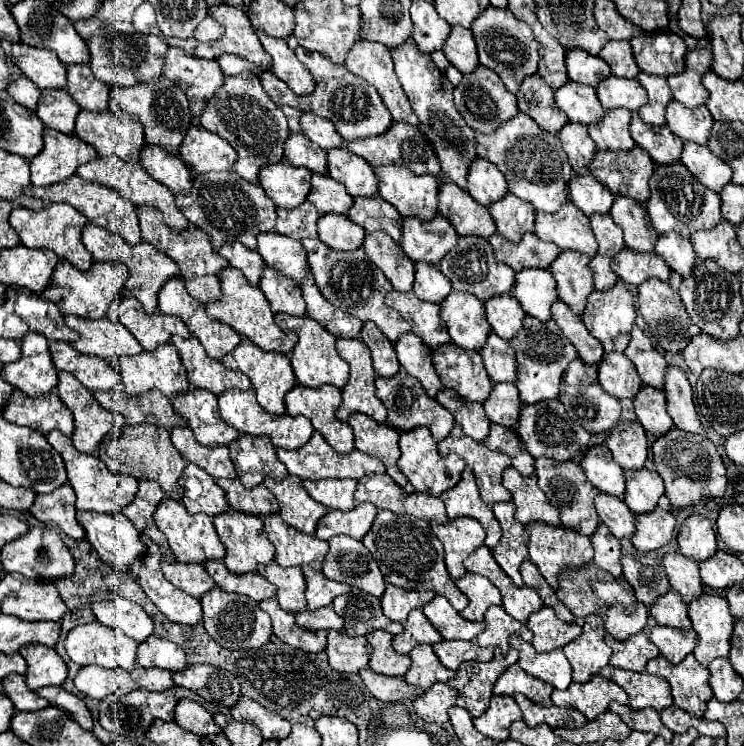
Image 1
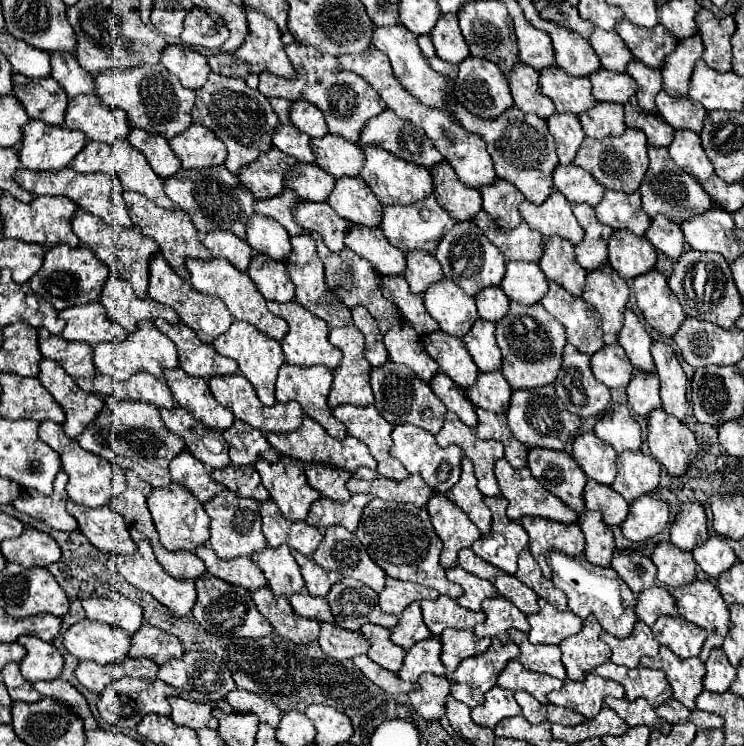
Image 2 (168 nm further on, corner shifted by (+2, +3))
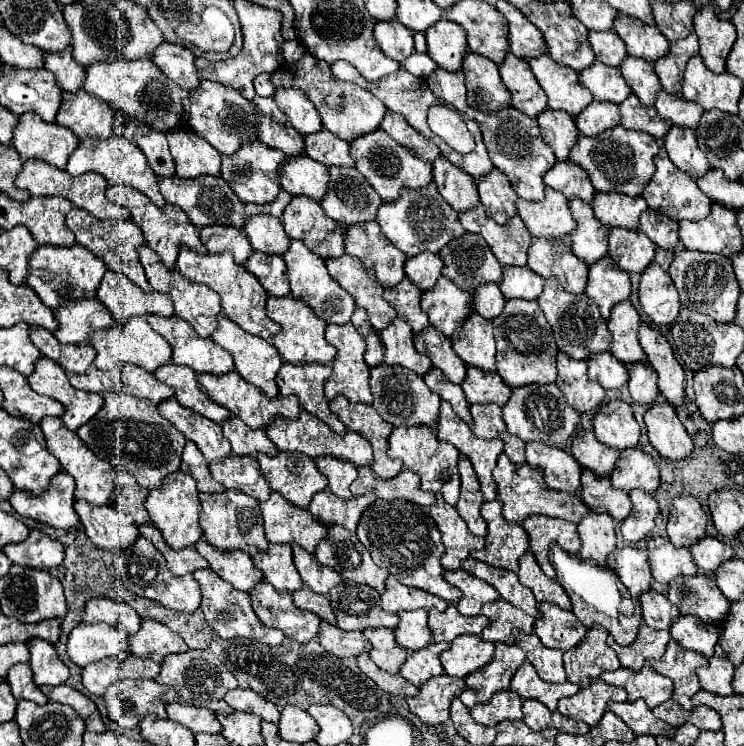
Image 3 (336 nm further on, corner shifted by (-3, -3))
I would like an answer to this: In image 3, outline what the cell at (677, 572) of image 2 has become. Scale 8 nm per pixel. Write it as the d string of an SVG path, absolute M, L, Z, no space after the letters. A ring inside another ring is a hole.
M666 536L648 538L648 562L656 582L668 584L674 576L694 576L698 568L690 556L690 548L676 548Z

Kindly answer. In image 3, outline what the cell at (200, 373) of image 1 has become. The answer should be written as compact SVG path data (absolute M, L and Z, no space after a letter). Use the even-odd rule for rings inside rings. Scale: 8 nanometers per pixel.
M148 314L146 320L154 330L158 330L168 344L172 346L172 362L190 366L196 374L210 372L210 374L226 374L234 370L232 356L212 342L212 338L200 338L194 328L178 318L178 316L152 316Z

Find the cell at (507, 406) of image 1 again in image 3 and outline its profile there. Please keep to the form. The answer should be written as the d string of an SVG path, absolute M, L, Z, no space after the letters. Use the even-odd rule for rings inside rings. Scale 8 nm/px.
M468 366L466 378L460 384L470 404L500 404L504 406L510 398L510 386L502 382L502 378L496 372L484 372L480 368Z

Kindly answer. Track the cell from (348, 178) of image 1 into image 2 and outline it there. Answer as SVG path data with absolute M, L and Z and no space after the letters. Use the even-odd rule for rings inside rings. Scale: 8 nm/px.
M325 134L323 138L311 140L315 162L335 178L359 176L365 166L365 154L361 146L343 140L341 136Z

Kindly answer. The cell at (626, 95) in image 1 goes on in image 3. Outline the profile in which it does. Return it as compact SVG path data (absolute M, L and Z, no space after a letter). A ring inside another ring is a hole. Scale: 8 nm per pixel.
M598 60L590 68L582 70L578 74L578 80L584 88L592 92L596 100L610 100L614 104L620 104L622 100L626 100L626 96L632 94L630 86L622 80L618 68L610 68Z

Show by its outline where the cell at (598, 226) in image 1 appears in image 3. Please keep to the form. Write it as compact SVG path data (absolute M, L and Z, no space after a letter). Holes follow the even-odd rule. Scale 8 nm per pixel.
M572 198L570 210L576 220L576 228L570 232L574 254L586 260L588 264L594 264L608 252L610 228L596 220L590 204L586 204L584 200Z

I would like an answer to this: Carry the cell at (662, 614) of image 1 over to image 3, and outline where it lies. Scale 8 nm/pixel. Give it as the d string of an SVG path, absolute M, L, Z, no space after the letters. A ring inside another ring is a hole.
M648 590L648 592L642 592L638 596L640 600L640 606L642 606L642 618L644 622L650 626L650 628L656 628L656 630L668 630L672 620L680 616L678 608L674 604L670 604L666 600L666 596L662 596L660 592L656 590Z

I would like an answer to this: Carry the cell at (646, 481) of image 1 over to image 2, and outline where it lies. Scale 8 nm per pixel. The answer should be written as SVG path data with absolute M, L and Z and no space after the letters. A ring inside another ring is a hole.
M625 452L617 456L617 478L611 488L631 504L639 496L653 494L657 490L659 474L661 466L651 456L645 456L643 452Z

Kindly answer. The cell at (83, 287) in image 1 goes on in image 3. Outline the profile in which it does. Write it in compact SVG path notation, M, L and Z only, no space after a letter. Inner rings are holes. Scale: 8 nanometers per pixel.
M42 244L38 246L30 258L28 258L28 276L24 278L24 284L28 284L30 288L34 288L34 292L40 296L40 300L48 306L48 308L58 308L62 302L70 300L70 298L94 298L94 292L106 272L106 264L94 256L90 250L82 248L80 244L74 244L72 248L58 248L58 246L50 246L50 244Z

